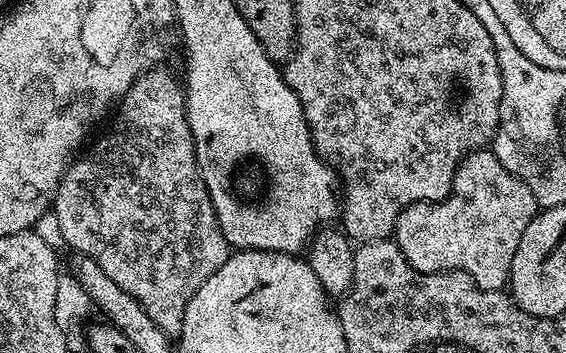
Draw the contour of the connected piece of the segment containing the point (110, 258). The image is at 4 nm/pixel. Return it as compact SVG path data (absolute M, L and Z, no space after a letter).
M160 67L153 68L120 98L115 113L116 130L106 134L92 153L77 156L62 175L54 210L65 246L102 267L126 295L132 295L141 304L158 328L167 335L176 335L190 299L226 263L230 246L218 227L216 212L196 168L181 82L163 73Z

